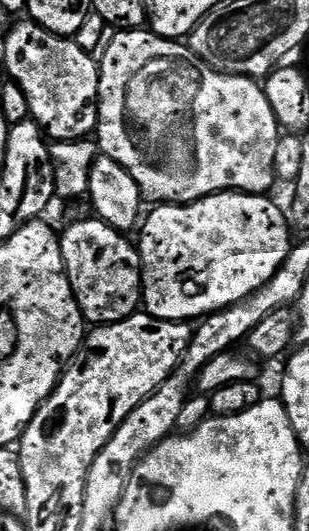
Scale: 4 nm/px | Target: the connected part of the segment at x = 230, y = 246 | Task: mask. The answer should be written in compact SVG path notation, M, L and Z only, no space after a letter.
M231 191L189 205L151 208L154 210L145 214L140 225L142 238L136 241L142 256L145 312L161 321L194 323L260 292L276 276L292 248L287 214L270 199Z

